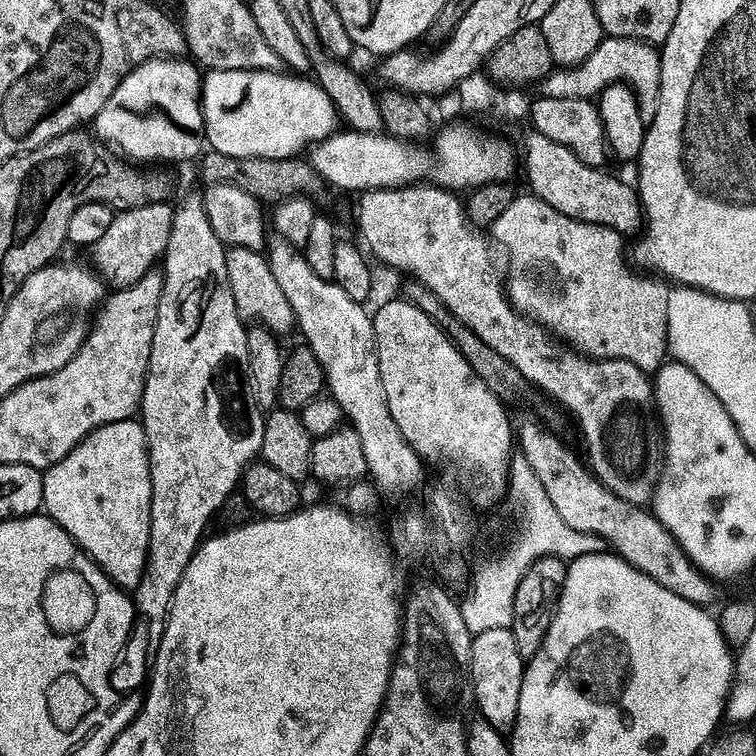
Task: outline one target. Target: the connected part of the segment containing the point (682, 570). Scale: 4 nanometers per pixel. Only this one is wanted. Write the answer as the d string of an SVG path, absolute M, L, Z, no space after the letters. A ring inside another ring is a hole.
M534 417L524 419L521 424L519 421L515 425L514 436L519 451L530 462L567 526L582 534L600 537L615 555L666 590L692 604L708 606L712 600L713 581L692 563L679 542L654 515L643 507L619 500L613 492L609 492L585 467L581 457L579 460L554 433L547 432Z

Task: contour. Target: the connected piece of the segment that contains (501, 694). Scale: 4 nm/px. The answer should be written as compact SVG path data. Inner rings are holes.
M509 627L485 630L481 635L473 637L472 641L470 664L481 719L501 734L509 733L517 720L521 686L526 669L526 661L519 652L518 643L515 631Z

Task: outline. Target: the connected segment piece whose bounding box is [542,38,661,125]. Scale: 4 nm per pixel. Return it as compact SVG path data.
M605 38L598 50L577 68L553 71L543 81L542 92L544 96L550 98L578 98L595 101L608 87L626 84L636 93L641 118L646 125L650 125L654 122L654 118L658 118L660 105L660 57L661 53L653 45L643 44L640 40Z

